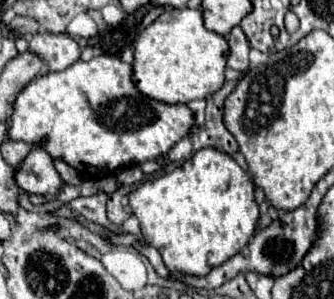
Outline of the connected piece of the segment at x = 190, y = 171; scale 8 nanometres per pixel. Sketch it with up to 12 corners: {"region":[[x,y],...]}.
{"region":[[201,148],[129,206],[171,272],[241,252],[259,208],[229,154]]}

